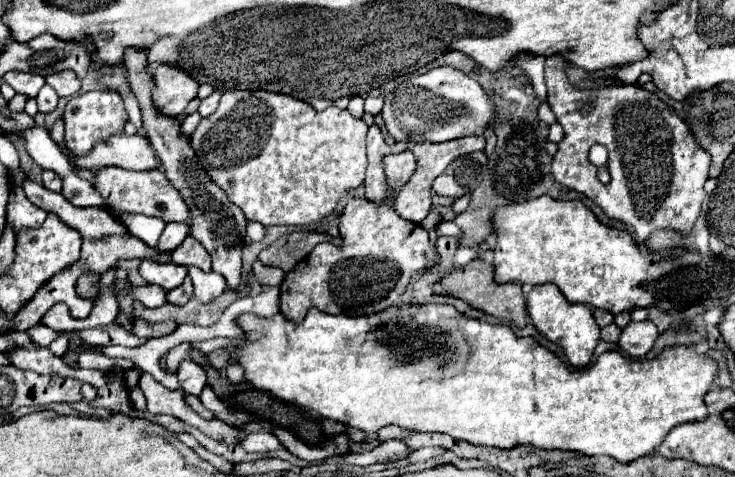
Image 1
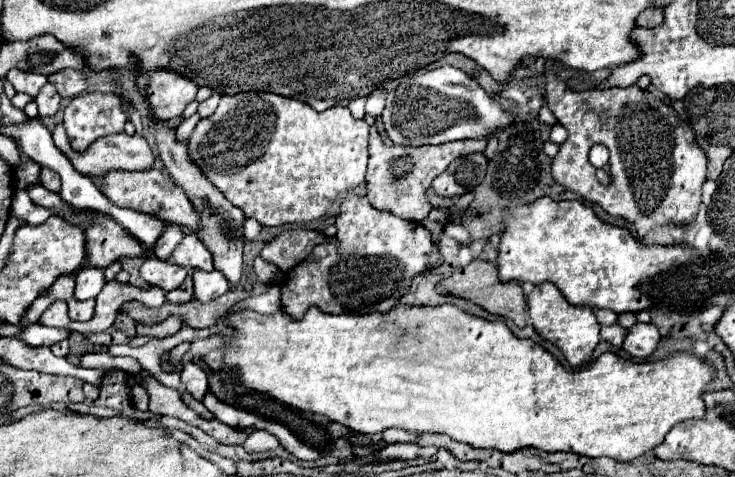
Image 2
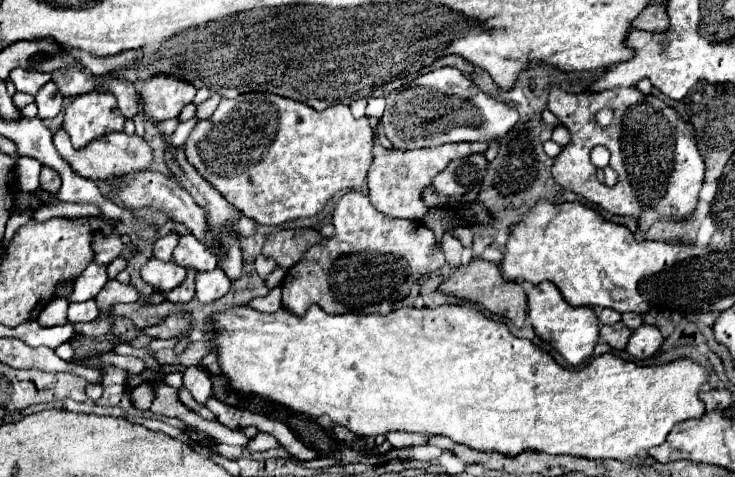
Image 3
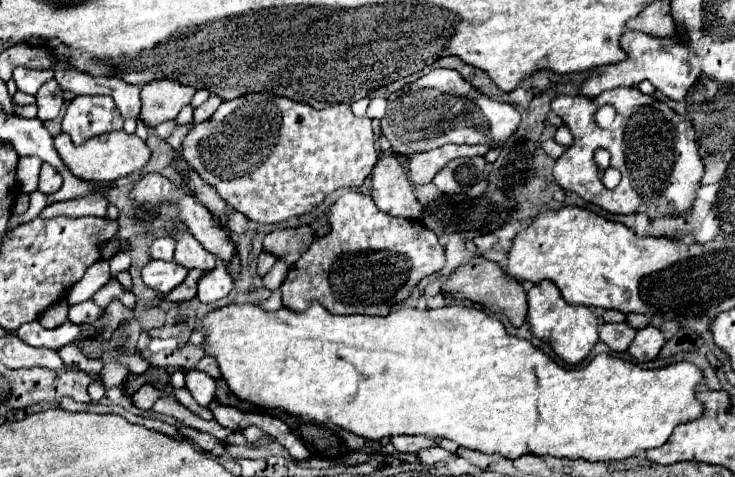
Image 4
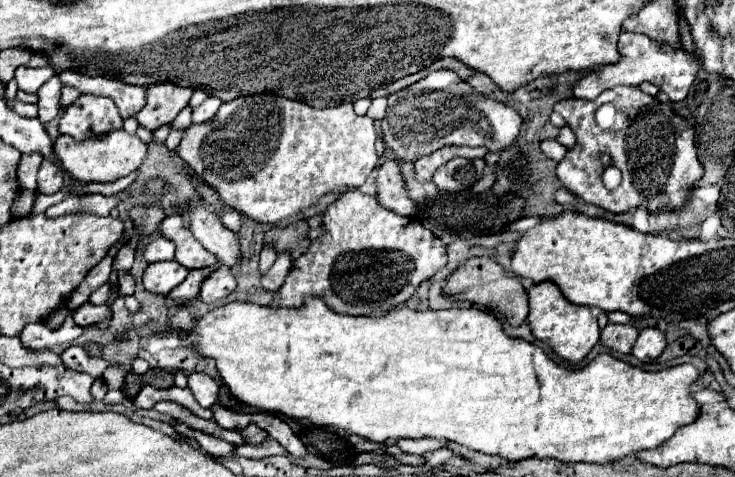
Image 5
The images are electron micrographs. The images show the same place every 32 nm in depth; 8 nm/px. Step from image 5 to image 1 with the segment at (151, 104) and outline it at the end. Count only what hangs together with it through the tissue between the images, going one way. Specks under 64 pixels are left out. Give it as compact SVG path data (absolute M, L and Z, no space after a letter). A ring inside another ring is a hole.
M158 64L152 70L152 102L162 116L180 116L188 102L196 98L198 84L190 76L184 76L180 68L172 68L168 64Z

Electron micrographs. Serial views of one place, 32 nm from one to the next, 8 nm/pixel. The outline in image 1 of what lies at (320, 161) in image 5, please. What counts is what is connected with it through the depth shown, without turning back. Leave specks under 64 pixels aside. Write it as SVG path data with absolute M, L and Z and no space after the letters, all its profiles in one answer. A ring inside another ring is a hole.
M248 90L224 92L218 110L202 118L192 132L190 146L196 150L196 158L210 180L226 192L232 204L244 210L246 220L256 220L262 226L302 226L328 216L348 190L364 184L368 166L366 134L368 124L356 120L348 110L330 106L324 112L316 112L310 104L284 94Z

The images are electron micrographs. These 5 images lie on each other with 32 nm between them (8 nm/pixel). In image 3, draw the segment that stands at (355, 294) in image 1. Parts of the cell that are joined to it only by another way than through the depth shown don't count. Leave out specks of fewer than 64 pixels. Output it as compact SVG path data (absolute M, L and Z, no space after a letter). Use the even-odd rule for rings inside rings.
M346 192L332 212L334 234L314 244L300 262L286 272L282 280L282 306L294 314L304 314L308 306L318 304L328 314L376 314L382 304L396 304L398 300L410 294L410 288L418 278L432 274L444 266L444 254L434 232L428 230L422 222L392 218L378 212L370 198L360 192Z

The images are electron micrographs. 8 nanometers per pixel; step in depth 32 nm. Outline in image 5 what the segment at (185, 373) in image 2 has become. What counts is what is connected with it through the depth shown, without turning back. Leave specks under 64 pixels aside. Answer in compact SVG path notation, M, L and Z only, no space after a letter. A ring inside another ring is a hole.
M194 372L194 374L190 374L188 386L190 386L192 394L196 396L196 400L200 402L200 406L210 408L210 406L218 404L218 388L220 388L218 380L214 380L214 378L206 376L206 374Z

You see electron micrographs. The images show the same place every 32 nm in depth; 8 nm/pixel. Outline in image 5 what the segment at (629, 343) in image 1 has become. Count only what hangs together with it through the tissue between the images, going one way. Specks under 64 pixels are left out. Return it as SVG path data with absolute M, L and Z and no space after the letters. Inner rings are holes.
M644 328L634 344L632 354L642 362L652 362L664 352L666 344L668 344L668 340L666 340L664 332L660 332L658 328Z

